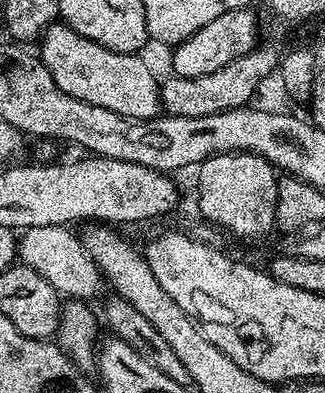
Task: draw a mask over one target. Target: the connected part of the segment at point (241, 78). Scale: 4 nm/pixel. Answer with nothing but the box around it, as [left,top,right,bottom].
[159,44,279,116]

